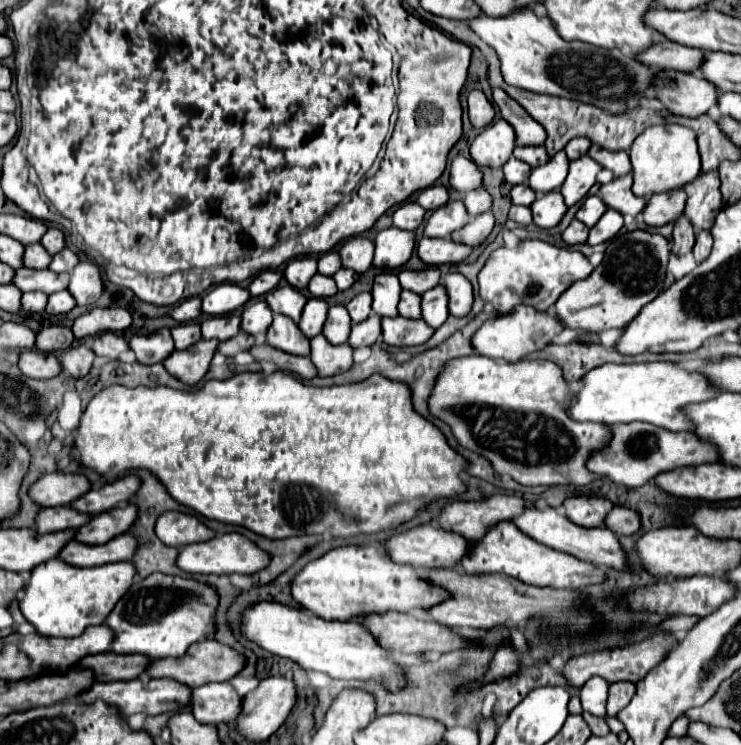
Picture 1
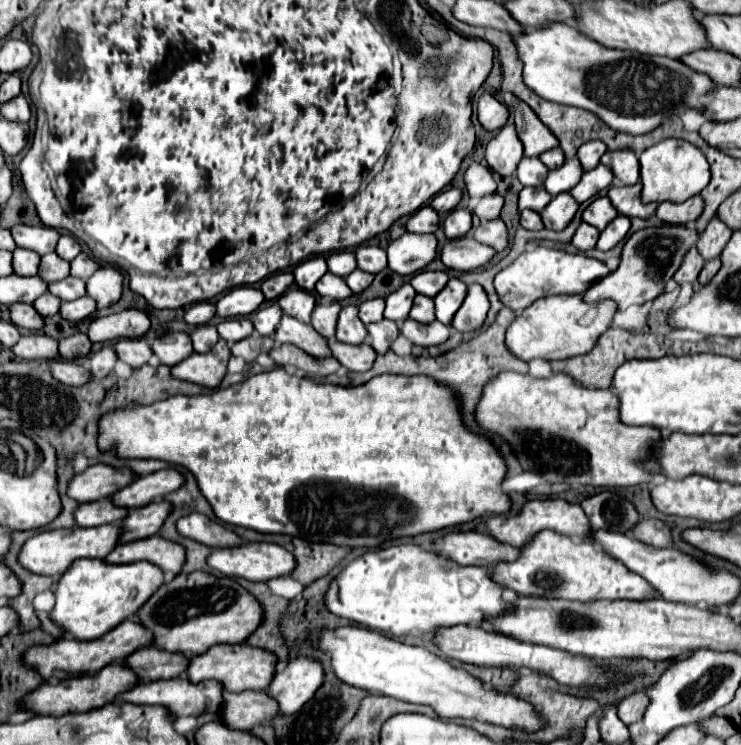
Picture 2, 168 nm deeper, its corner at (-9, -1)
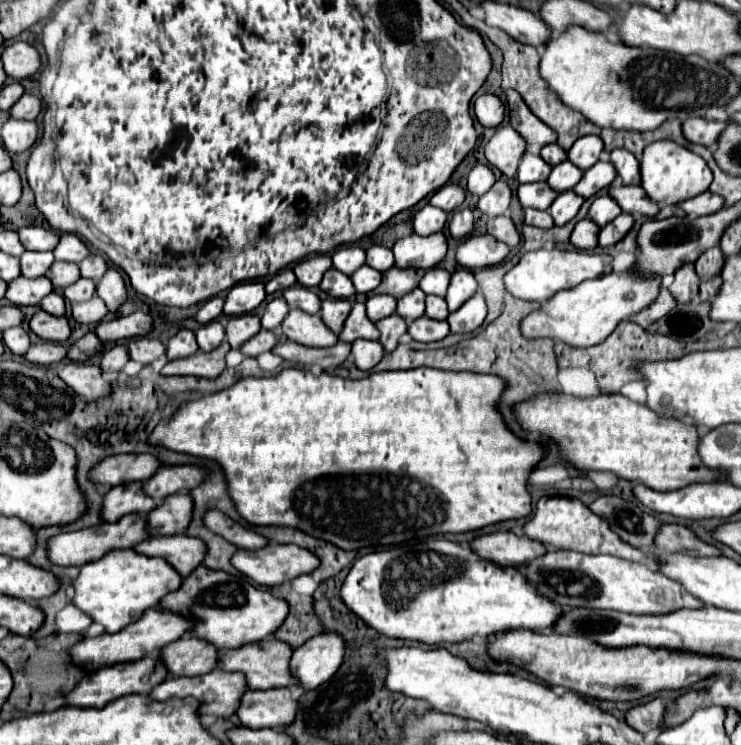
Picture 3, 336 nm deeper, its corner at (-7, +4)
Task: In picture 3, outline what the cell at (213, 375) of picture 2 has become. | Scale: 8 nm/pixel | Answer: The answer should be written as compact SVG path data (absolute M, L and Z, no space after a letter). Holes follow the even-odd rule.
M226 341L220 343L214 351L198 351L196 355L174 359L164 365L160 371L162 375L196 375L204 379L216 379L226 369L226 353L230 351L230 345Z

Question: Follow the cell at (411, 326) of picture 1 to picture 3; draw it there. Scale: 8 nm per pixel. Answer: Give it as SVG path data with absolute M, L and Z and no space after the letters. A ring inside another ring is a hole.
M418 317L416 321L412 321L408 325L408 333L414 341L432 343L432 341L444 339L450 333L450 327L446 321L436 321L430 317Z

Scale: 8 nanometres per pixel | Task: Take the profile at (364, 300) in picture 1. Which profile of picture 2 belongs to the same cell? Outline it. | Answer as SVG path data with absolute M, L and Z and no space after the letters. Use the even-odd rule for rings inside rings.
M384 298L366 300L364 304L360 304L360 318L362 318L362 322L364 324L380 322L384 318L384 306L386 306L386 300Z

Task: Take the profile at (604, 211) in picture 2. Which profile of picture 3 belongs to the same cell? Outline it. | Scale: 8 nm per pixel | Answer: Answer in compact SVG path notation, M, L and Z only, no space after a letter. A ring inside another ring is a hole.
M600 195L594 199L594 203L590 205L588 217L594 219L596 225L604 227L604 223L610 223L612 219L616 219L622 213L620 205L610 197L610 195Z

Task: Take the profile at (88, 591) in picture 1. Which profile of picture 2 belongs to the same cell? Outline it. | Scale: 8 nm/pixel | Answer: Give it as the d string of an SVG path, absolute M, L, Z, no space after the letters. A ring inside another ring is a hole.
M82 558L76 560L56 584L56 606L50 616L78 640L92 640L104 636L120 622L134 616L134 612L142 608L146 598L152 596L160 584L164 584L164 572L150 562L108 564L98 558Z

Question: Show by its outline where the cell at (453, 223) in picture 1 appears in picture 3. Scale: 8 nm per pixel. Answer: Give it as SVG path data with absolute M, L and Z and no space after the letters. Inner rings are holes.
M466 207L466 209L460 209L452 215L450 223L448 223L448 229L450 229L450 235L454 239L464 239L466 235L470 235L472 231L472 211Z

